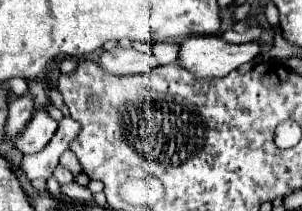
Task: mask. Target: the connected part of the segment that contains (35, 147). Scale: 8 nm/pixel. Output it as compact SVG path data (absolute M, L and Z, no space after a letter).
M46 109L34 111L32 119L28 121L24 135L16 139L16 147L22 153L36 153L40 151L50 139L52 139L52 127L58 127L58 123L48 115Z

